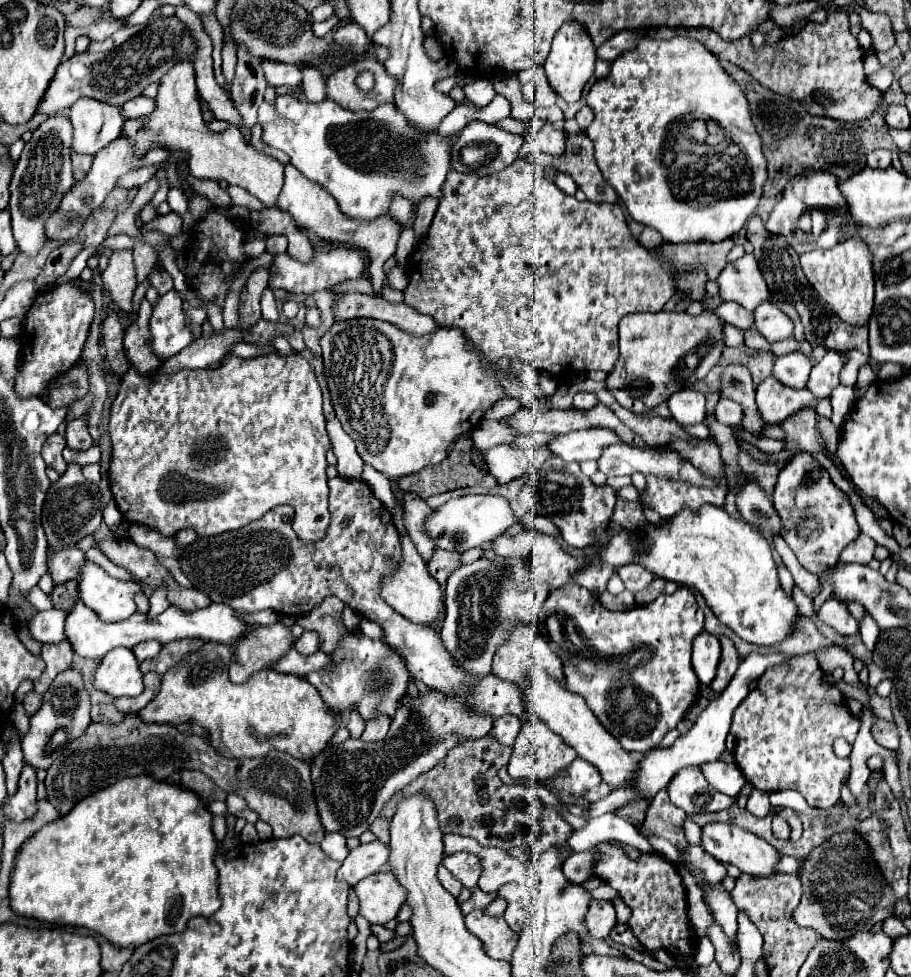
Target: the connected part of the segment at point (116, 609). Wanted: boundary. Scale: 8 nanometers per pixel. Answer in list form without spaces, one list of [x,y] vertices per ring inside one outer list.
[[[86,563],[80,575],[80,599],[98,613],[102,621],[126,621],[138,607],[134,595],[140,591],[136,583],[110,577],[100,565]]]

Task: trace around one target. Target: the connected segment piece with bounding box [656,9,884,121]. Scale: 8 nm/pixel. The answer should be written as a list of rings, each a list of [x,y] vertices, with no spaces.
[[[828,11],[826,23],[808,23],[798,35],[784,37],[772,45],[754,47],[748,37],[726,43],[720,35],[706,27],[698,29],[668,29],[656,31],[662,39],[670,39],[672,33],[698,39],[706,49],[710,49],[718,59],[730,61],[754,75],[770,91],[786,95],[804,103],[806,111],[820,117],[830,117],[838,121],[862,121],[880,109],[884,93],[872,87],[864,73],[864,51],[858,39],[850,33],[848,15],[844,11]]]

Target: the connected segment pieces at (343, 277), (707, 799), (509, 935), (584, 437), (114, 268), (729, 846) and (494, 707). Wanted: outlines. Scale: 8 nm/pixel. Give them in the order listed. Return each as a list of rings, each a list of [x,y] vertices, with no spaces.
[[[322,243],[312,247],[314,255],[310,263],[302,263],[290,253],[276,253],[272,267],[270,267],[270,289],[284,289],[288,293],[304,293],[310,295],[312,291],[322,291],[322,289],[332,289],[338,283],[344,283],[348,279],[362,279],[366,277],[368,269],[368,257],[360,249],[344,247],[338,243]]]
[[[686,767],[686,771],[678,771],[668,787],[668,797],[670,803],[684,809],[688,817],[700,813],[718,813],[734,803],[734,797],[728,797],[708,785],[702,771],[696,767]]]
[[[474,909],[464,919],[468,931],[474,933],[484,943],[490,957],[510,961],[518,935],[508,927],[504,917],[492,917],[486,915],[482,909]]]
[[[586,429],[572,431],[570,435],[558,435],[550,443],[550,451],[566,461],[598,461],[602,451],[610,445],[624,443],[624,439],[612,429]]]
[[[128,249],[114,251],[110,257],[110,265],[102,275],[102,281],[104,281],[104,287],[110,291],[110,297],[118,305],[118,309],[124,315],[128,315],[132,311],[132,297],[138,285],[132,251]]]
[[[710,823],[702,829],[702,847],[706,853],[710,853],[714,859],[718,859],[724,865],[734,865],[740,869],[740,873],[746,873],[754,879],[770,879],[778,873],[778,863],[780,863],[780,853],[766,843],[764,839],[756,837],[750,831],[730,827],[724,823]]]
[[[494,675],[482,677],[478,681],[470,703],[476,705],[476,711],[488,713],[494,719],[498,719],[506,713],[512,713],[512,715],[520,717],[522,721],[536,719],[536,715],[526,715],[526,711],[522,711],[522,703],[518,703],[518,689],[512,683],[502,681]]]

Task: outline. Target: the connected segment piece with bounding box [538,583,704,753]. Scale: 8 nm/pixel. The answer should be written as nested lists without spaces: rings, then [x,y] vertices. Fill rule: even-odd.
[[[570,583],[570,587],[566,587],[566,595],[548,597],[538,617],[538,627],[544,637],[548,637],[544,627],[548,615],[562,613],[574,621],[584,645],[598,657],[584,659],[558,651],[562,655],[568,691],[584,697],[598,721],[618,739],[622,747],[626,747],[626,751],[648,753],[660,745],[662,737],[684,719],[688,707],[696,701],[700,683],[690,663],[690,651],[692,639],[704,629],[704,613],[688,587],[678,587],[676,593],[660,595],[650,605],[636,607],[632,611],[608,611],[600,607],[602,605],[596,595],[590,595],[584,587]],[[640,649],[648,649],[650,655],[646,661],[632,667],[628,657]],[[632,685],[636,685],[636,689],[646,697],[640,697]]]

